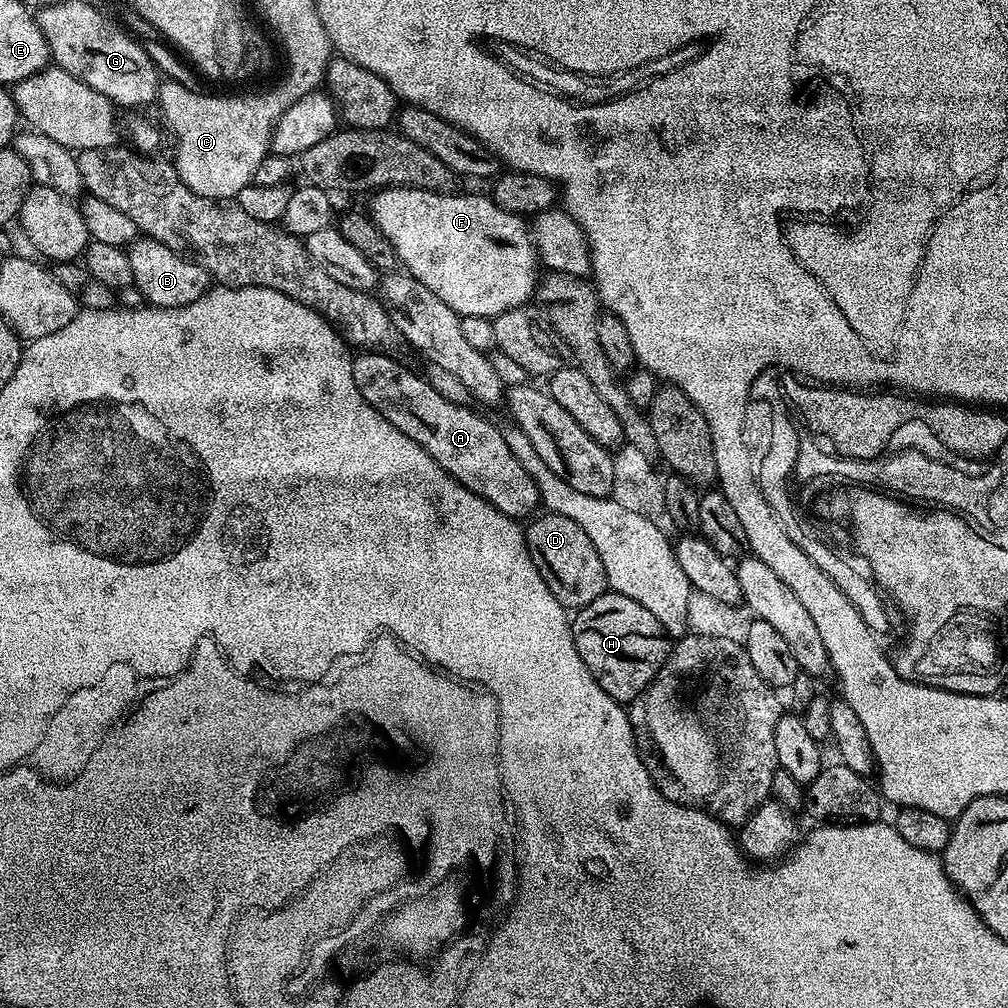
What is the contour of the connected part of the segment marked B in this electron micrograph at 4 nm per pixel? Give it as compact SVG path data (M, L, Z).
M140 238L127 251L133 285L143 294L145 301L157 308L181 308L197 301L211 287L212 279L207 270L188 257L170 250L157 240Z

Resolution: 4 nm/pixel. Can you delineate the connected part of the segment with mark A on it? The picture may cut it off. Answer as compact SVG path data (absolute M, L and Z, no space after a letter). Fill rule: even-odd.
M364 350L359 355L357 360L355 357L351 361L350 371L362 398L388 417L402 434L414 438L414 442L418 442L418 446L422 446L422 450L426 450L426 454L430 454L430 458L434 458L434 462L445 468L458 483L466 486L466 490L513 518L531 517L541 507L534 478L526 474L522 462L518 462L510 446L506 446L503 431L499 427L496 429L482 413L475 412L480 410L454 403L424 383L423 375L416 373L415 376L406 365L380 356L384 354L379 351Z

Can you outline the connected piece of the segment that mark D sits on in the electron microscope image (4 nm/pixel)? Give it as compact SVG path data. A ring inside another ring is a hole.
M549 512L541 514L530 522L533 522L530 526L525 527L525 540L531 560L538 566L543 580L560 605L566 610L582 609L607 591L608 579L602 558L578 522Z

